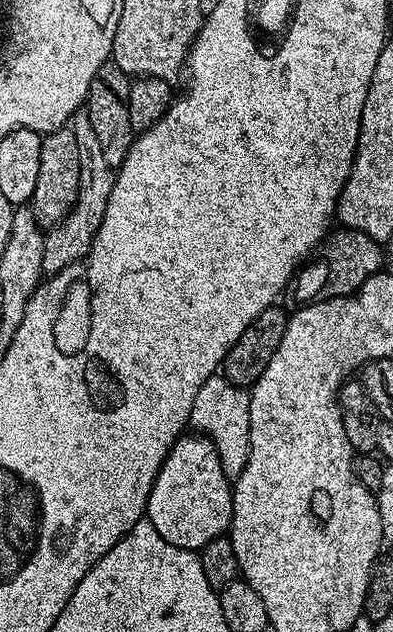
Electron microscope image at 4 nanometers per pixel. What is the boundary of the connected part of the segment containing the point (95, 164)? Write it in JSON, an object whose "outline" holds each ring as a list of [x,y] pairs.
{"outline":[[[79,109],[73,114],[72,126],[76,133],[76,145],[80,149],[80,189],[74,208],[66,214],[66,218],[45,232],[42,270],[46,273],[63,271],[89,256],[94,235],[100,229],[100,221],[104,221],[104,209],[108,209],[108,197],[112,197],[115,172],[108,165],[108,161],[104,161],[100,141],[96,141],[92,121],[86,116],[85,110]]]}

